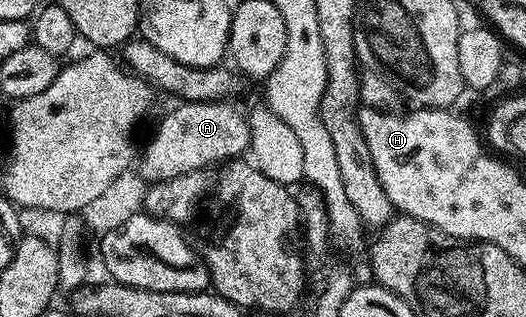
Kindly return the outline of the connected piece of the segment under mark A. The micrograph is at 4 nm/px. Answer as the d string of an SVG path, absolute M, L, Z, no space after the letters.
M218 100L215 102L181 102L180 104L174 105L174 108L170 114L165 114L161 118L161 123L157 126L157 131L153 134L153 139L145 146L145 151L140 151L139 162L141 158L141 172L139 172L140 177L145 180L146 183L152 184L156 182L161 182L165 180L171 180L172 177L179 176L183 173L193 173L196 170L205 170L206 168L212 168L216 162L221 162L220 164L228 163L230 160L237 160L242 157L248 151L249 148L249 114L247 110L237 103L237 100Z

